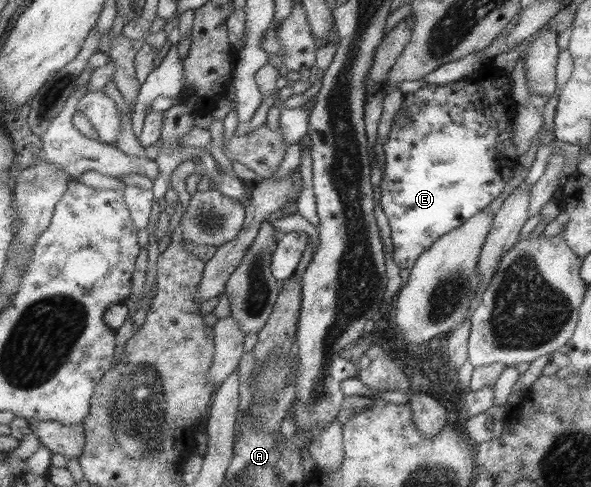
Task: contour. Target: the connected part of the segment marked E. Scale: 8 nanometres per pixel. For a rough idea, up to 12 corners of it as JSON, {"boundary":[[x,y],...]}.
{"boundary":[[491,60],[405,93],[382,145],[392,259],[411,269],[519,157]]}

